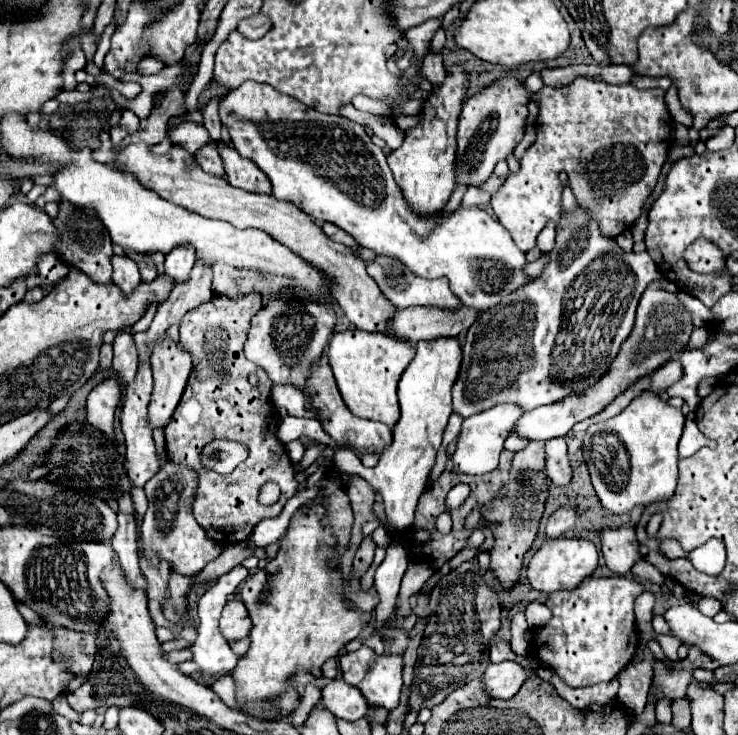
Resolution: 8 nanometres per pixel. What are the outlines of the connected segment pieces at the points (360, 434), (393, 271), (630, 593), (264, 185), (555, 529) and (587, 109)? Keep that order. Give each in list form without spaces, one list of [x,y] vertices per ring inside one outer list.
[[[325,354],[321,356],[319,364],[313,368],[313,376],[309,378],[309,390],[313,394],[311,408],[319,410],[317,420],[323,424],[325,432],[335,440],[337,450],[349,448],[349,450],[355,450],[355,452],[371,452],[371,454],[379,456],[385,448],[391,446],[391,442],[393,442],[391,428],[387,428],[383,422],[365,420],[365,418],[359,418],[359,416],[349,412],[349,408],[345,406],[345,402],[343,402],[343,398],[341,398],[341,394],[337,390],[337,384],[335,384],[335,378],[331,374],[331,368],[327,364]]]
[[[377,256],[377,260],[367,262],[367,272],[369,276],[377,282],[379,290],[383,292],[383,296],[387,296],[391,300],[391,304],[395,308],[411,308],[411,306],[433,306],[433,308],[441,308],[441,310],[451,310],[457,312],[461,308],[459,298],[449,290],[449,284],[445,278],[437,278],[437,280],[425,280],[415,276],[405,264],[401,264],[395,258],[387,258],[387,256]]]
[[[623,576],[587,578],[585,582],[579,584],[577,590],[553,592],[545,602],[545,606],[553,612],[553,616],[545,626],[531,630],[533,638],[531,638],[531,644],[529,644],[529,654],[537,662],[541,662],[543,668],[555,672],[571,688],[609,682],[633,660],[633,656],[639,648],[633,602],[641,592],[643,592],[643,586],[639,582],[627,580]]]
[[[223,146],[219,154],[223,158],[225,174],[231,186],[237,186],[249,192],[259,192],[259,194],[273,194],[269,178],[251,160],[239,156],[235,148]]]
[[[573,506],[559,508],[557,512],[553,512],[553,514],[547,518],[545,536],[547,536],[547,538],[559,538],[559,536],[563,536],[565,532],[573,530],[573,526],[575,526],[575,508],[573,508]]]
[[[577,78],[575,82],[561,88],[543,86],[539,92],[531,94],[531,100],[539,106],[537,140],[527,148],[525,156],[521,158],[519,172],[509,174],[505,184],[491,198],[497,220],[509,230],[511,238],[523,252],[529,252],[535,246],[539,232],[549,222],[555,222],[555,226],[559,228],[563,192],[559,180],[561,172],[567,172],[569,186],[579,206],[585,206],[585,212],[589,212],[589,216],[597,220],[603,236],[617,238],[621,232],[631,228],[631,224],[639,218],[645,200],[653,192],[661,166],[667,160],[671,140],[671,116],[663,98],[665,90],[661,88],[641,90],[633,84],[613,86],[589,78]]]

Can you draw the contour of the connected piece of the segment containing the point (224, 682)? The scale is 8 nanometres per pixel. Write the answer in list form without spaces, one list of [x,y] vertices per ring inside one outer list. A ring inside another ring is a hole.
[[[229,674],[217,678],[211,686],[211,690],[215,690],[215,694],[227,704],[227,706],[235,706],[235,709],[239,709],[239,704],[236,700],[236,686],[233,684],[233,678]]]

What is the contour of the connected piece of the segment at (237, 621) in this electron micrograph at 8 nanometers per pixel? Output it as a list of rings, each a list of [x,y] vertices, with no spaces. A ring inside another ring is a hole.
[[[229,600],[221,612],[219,620],[219,630],[225,636],[227,642],[231,640],[241,640],[249,634],[251,620],[247,616],[247,610],[241,600]]]

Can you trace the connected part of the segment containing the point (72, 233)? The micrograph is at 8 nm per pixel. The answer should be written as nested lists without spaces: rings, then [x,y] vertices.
[[[59,202],[59,216],[53,220],[53,224],[57,224],[61,234],[61,240],[57,244],[59,258],[65,264],[85,272],[95,284],[111,284],[113,282],[113,266],[111,266],[113,246],[105,226],[97,220],[97,216],[93,212],[75,208],[69,202]]]

